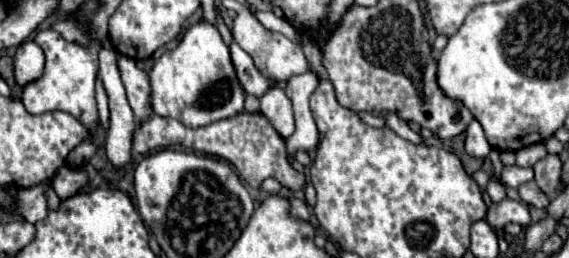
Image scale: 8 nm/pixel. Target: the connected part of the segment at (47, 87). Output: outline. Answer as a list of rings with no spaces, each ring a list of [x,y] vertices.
[[[38,32],[34,36],[34,42],[44,50],[46,64],[44,64],[42,76],[24,86],[22,104],[26,106],[26,110],[32,114],[62,110],[76,116],[90,132],[96,132],[98,108],[96,108],[96,98],[94,98],[94,80],[98,72],[100,44],[90,42],[88,48],[82,48],[78,44],[66,42],[58,32]]]

